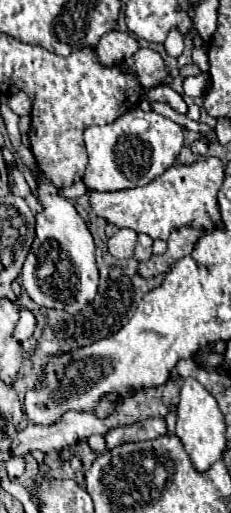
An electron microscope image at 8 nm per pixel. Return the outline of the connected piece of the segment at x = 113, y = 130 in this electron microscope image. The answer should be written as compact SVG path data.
M139 106L127 110L111 124L89 126L83 136L89 156L83 182L95 192L115 192L145 186L173 166L183 148L183 126L161 114L143 112Z

